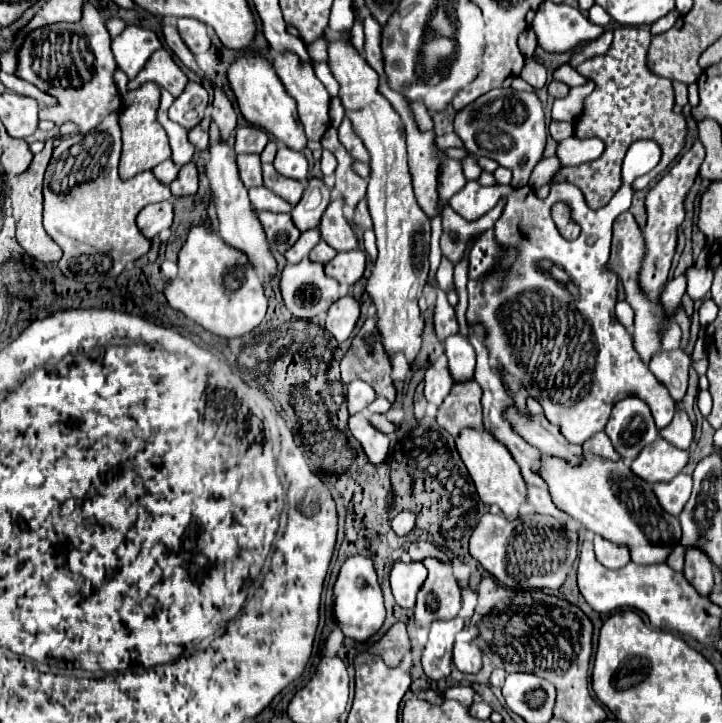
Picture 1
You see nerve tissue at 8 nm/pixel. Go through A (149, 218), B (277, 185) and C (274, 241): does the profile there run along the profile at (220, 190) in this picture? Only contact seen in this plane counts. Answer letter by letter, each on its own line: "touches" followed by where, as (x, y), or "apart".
A: apart
B: apart
C: touches (264, 233)

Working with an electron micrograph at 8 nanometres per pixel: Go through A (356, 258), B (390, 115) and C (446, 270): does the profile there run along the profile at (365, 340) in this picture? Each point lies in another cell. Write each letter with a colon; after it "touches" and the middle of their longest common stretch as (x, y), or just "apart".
A: apart
B: touches (380, 337)
C: apart

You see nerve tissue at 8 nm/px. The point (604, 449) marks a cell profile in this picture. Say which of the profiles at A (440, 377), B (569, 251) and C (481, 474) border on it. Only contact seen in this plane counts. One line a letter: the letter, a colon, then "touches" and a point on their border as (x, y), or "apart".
A: apart
B: touches (592, 435)
C: apart

